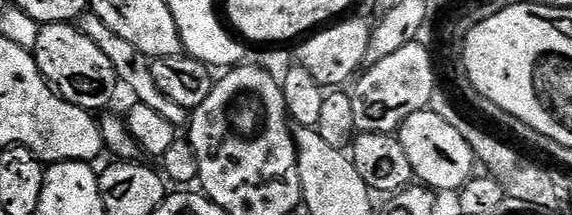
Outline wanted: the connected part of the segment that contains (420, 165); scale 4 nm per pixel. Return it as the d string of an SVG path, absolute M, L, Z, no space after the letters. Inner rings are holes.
M431 110L411 114L399 130L399 139L407 158L411 162L414 177L434 193L456 193L475 175L475 157L467 138Z

